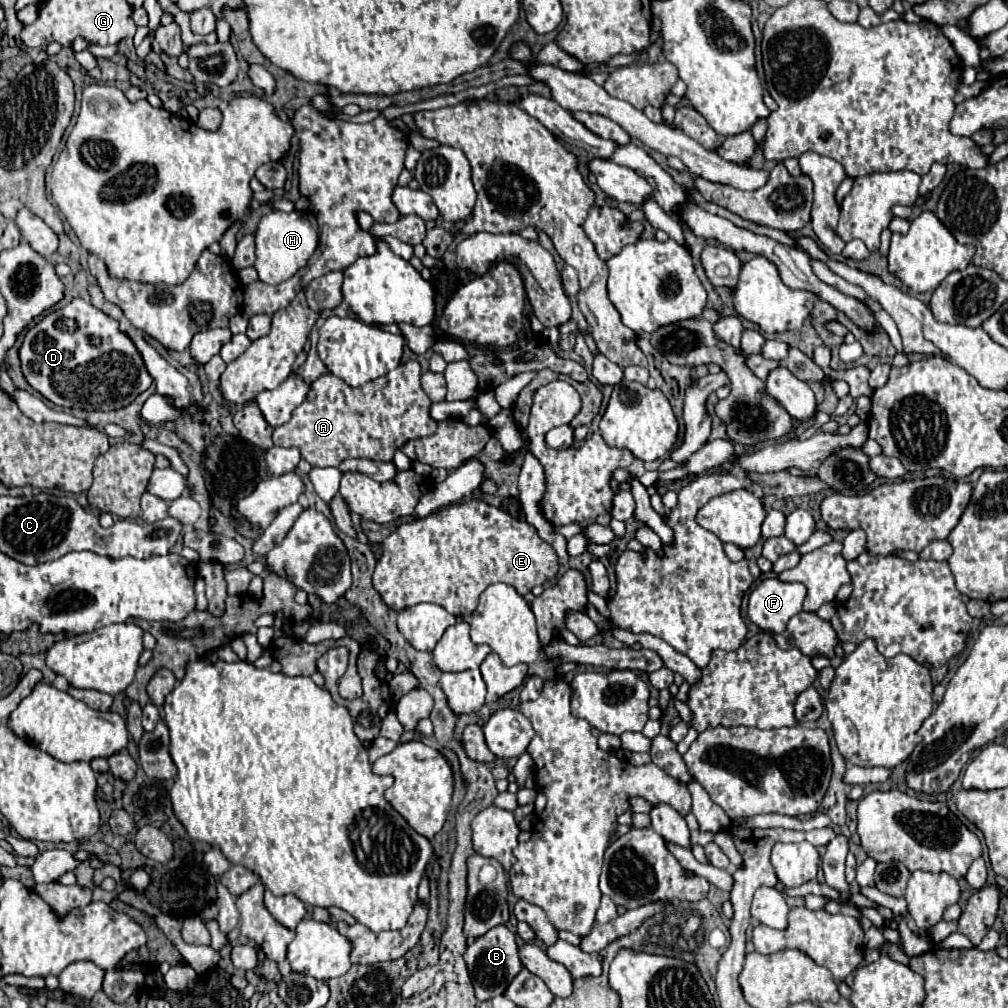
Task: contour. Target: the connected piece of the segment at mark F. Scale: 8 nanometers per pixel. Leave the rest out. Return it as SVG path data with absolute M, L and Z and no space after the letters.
M762 579L750 595L748 617L768 633L784 633L790 617L802 611L806 587L780 579Z

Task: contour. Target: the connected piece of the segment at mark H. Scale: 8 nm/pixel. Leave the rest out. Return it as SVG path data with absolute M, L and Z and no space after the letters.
M272 211L260 219L256 229L256 263L254 269L260 281L268 285L278 285L290 279L298 269L302 269L318 247L318 223L312 211Z

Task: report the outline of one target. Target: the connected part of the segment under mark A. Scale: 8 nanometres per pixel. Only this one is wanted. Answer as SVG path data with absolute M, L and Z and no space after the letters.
M408 361L398 365L398 369L370 381L362 387L350 387L342 379L334 377L332 373L324 373L318 377L302 401L300 407L294 409L292 419L274 429L272 441L278 447L298 447L302 459L306 459L312 467L338 467L344 459L350 457L364 457L372 461L392 461L396 449L400 449L406 441L416 437L428 437L434 433L438 423L430 417L432 401L424 393L420 385L420 365L418 361Z

